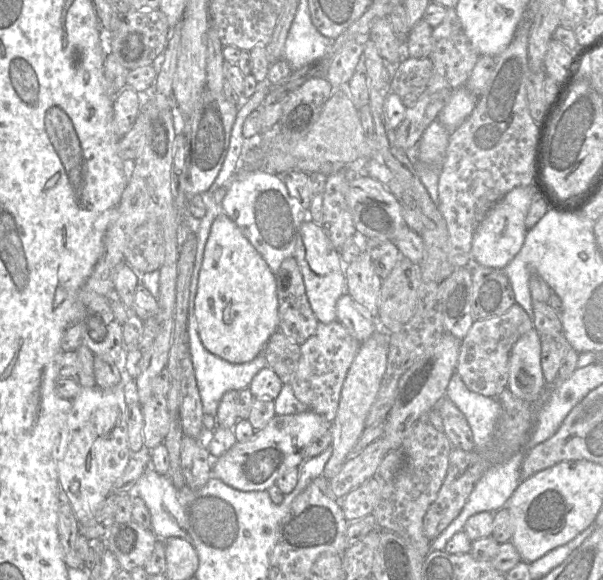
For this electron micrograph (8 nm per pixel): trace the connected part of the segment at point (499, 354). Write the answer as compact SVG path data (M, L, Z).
M517 303L499 316L474 321L461 341L456 366L456 373L466 387L485 397L497 398L508 384L509 357L512 347L522 335L532 328L534 328L533 320Z

